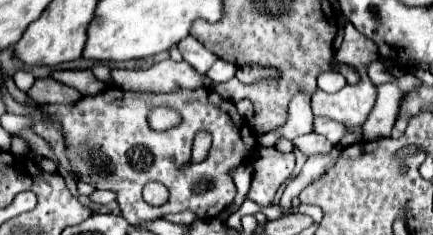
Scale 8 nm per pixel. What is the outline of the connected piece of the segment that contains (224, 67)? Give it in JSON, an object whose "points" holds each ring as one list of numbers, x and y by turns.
{"points":[[216,60,216,62,212,64,212,68,208,70,206,76,208,76,212,82,228,82,230,78,234,78,234,74,236,74,236,66,230,66,228,62]]}

